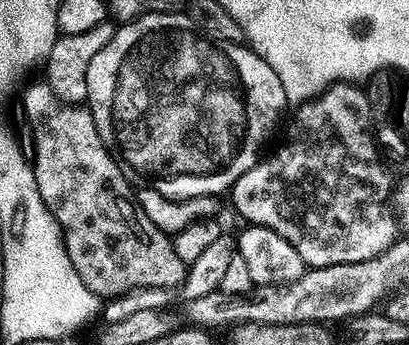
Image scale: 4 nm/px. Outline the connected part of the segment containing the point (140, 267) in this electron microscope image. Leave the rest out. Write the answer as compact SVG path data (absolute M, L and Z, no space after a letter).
M45 84L29 86L25 87L27 90L22 98L22 106L26 109L26 118L34 133L32 165L36 184L40 188L44 204L62 227L62 239L66 245L68 260L72 260L72 268L76 268L76 276L80 276L86 287L103 300L117 298L129 290L160 288L173 291L181 287L186 278L188 263L176 256L171 235L156 228L156 224L152 224L152 220L144 216L135 201L135 187L116 164L104 140L100 140L89 109L58 101Z

